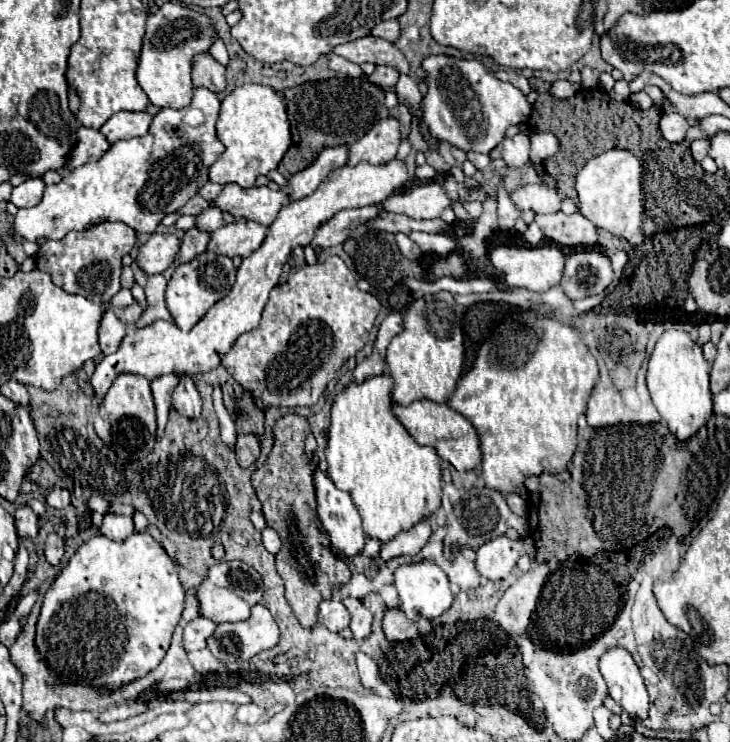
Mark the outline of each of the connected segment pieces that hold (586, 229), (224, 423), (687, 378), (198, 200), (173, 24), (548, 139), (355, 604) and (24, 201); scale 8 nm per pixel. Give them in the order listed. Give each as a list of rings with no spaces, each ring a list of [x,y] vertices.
[[[562,211],[550,215],[536,215],[536,223],[544,237],[556,241],[558,245],[594,245],[596,243],[596,227],[592,221],[582,217],[580,213],[564,215]]]
[[[214,387],[214,409],[216,409],[218,421],[220,421],[222,441],[224,441],[228,447],[234,447],[234,443],[236,443],[236,427],[234,427],[234,421],[232,421],[230,413],[226,411],[226,407],[224,407],[224,403],[222,403],[222,391],[220,391],[220,387]]]
[[[668,329],[656,341],[648,361],[646,383],[652,403],[656,405],[662,419],[666,419],[674,437],[680,441],[692,437],[712,415],[712,393],[708,387],[708,371],[710,365],[706,363],[700,345],[692,341],[686,331]]]
[[[194,195],[178,213],[182,213],[182,215],[198,215],[198,213],[202,213],[202,211],[208,209],[208,207],[214,207],[214,203],[202,199],[200,195]]]
[[[164,3],[156,13],[148,15],[146,35],[142,45],[142,55],[136,69],[138,85],[148,95],[150,103],[156,107],[182,109],[192,101],[192,81],[190,63],[196,53],[208,51],[214,41],[214,27],[210,17],[182,7],[178,3]]]
[[[532,133],[530,141],[532,141],[530,159],[534,163],[542,163],[544,159],[558,153],[558,139],[552,133]]]
[[[344,597],[342,599],[344,607],[350,611],[352,615],[352,623],[350,623],[350,629],[354,633],[356,639],[364,639],[368,637],[370,633],[370,625],[372,625],[372,613],[364,607],[364,603],[356,597]]]
[[[28,179],[12,189],[10,201],[19,209],[33,207],[41,201],[43,191],[44,181],[42,179]]]

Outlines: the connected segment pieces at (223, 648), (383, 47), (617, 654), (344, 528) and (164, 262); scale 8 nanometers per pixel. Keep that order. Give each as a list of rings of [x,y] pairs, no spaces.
[[[254,605],[246,621],[220,623],[208,637],[208,649],[222,663],[248,661],[278,643],[278,625],[264,605]]]
[[[362,37],[362,39],[354,39],[350,43],[338,45],[334,49],[336,55],[352,61],[352,63],[374,63],[374,65],[388,65],[394,67],[398,73],[406,73],[410,71],[408,61],[404,59],[404,55],[394,47],[394,43],[386,41],[386,39],[378,39],[378,37]]]
[[[610,647],[598,661],[610,697],[634,719],[648,715],[648,691],[640,669],[624,647]]]
[[[316,469],[314,487],[318,499],[318,517],[326,529],[332,551],[354,557],[364,549],[364,531],[360,527],[360,515],[352,503],[352,497],[338,489],[328,473]]]
[[[154,233],[150,239],[138,249],[136,263],[146,275],[164,273],[172,263],[180,249],[180,241],[172,233]]]

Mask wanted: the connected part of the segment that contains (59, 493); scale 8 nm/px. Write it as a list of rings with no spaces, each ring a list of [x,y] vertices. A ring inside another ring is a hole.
[[[52,489],[46,495],[46,503],[54,509],[64,509],[70,503],[70,493],[68,489]]]

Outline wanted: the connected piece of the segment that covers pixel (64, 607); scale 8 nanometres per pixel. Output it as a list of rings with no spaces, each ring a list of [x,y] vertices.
[[[134,531],[124,541],[112,541],[102,535],[92,537],[76,551],[46,591],[36,627],[36,645],[46,655],[48,665],[68,681],[84,681],[94,687],[106,685],[116,689],[128,681],[144,677],[162,661],[180,621],[184,595],[186,591],[180,583],[174,559],[150,533]]]

